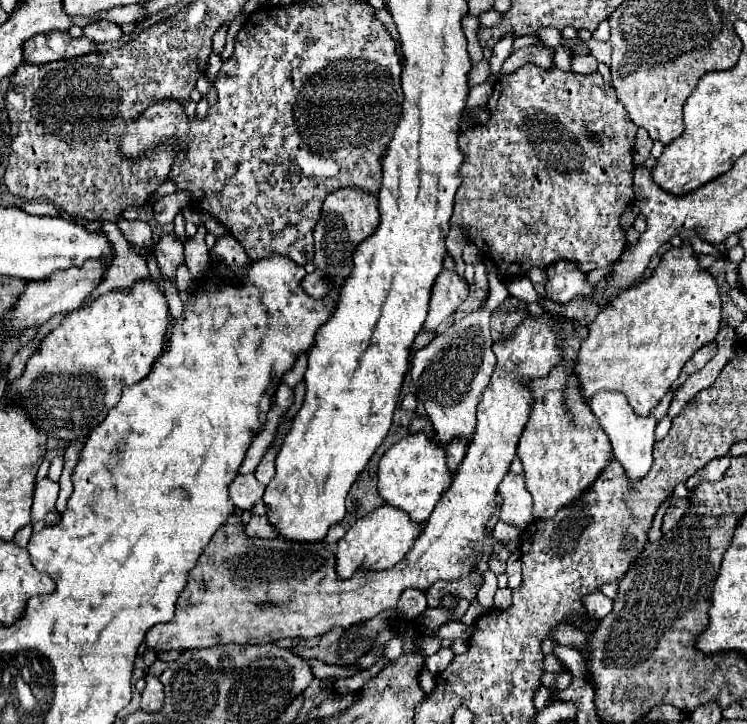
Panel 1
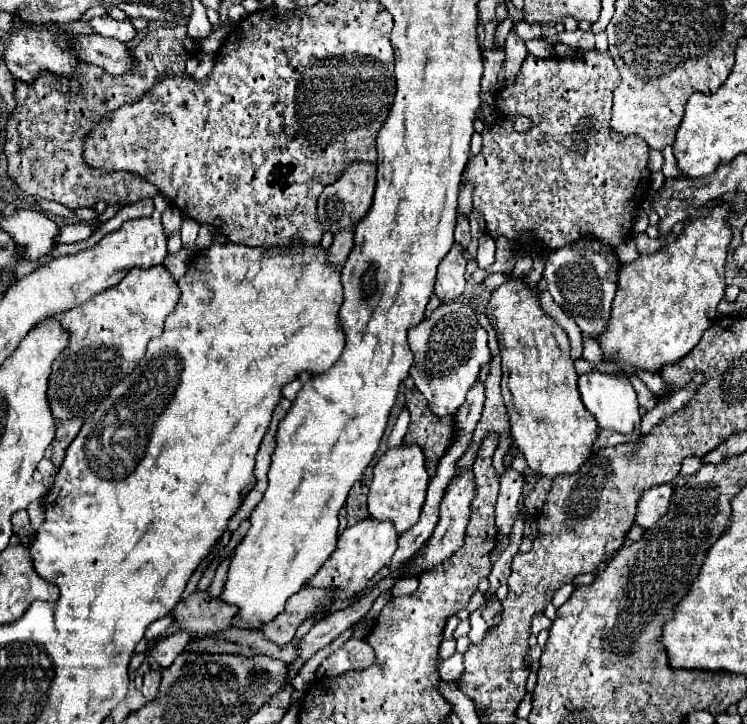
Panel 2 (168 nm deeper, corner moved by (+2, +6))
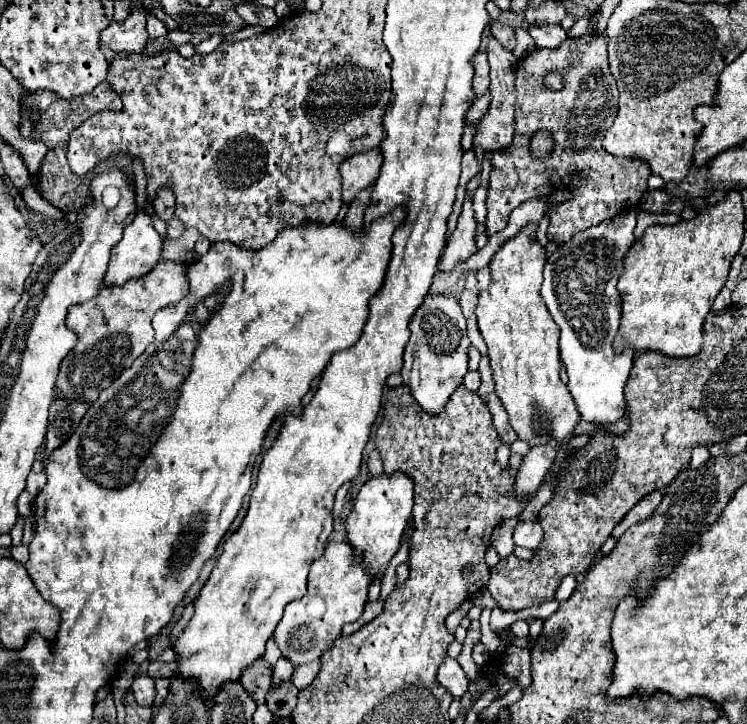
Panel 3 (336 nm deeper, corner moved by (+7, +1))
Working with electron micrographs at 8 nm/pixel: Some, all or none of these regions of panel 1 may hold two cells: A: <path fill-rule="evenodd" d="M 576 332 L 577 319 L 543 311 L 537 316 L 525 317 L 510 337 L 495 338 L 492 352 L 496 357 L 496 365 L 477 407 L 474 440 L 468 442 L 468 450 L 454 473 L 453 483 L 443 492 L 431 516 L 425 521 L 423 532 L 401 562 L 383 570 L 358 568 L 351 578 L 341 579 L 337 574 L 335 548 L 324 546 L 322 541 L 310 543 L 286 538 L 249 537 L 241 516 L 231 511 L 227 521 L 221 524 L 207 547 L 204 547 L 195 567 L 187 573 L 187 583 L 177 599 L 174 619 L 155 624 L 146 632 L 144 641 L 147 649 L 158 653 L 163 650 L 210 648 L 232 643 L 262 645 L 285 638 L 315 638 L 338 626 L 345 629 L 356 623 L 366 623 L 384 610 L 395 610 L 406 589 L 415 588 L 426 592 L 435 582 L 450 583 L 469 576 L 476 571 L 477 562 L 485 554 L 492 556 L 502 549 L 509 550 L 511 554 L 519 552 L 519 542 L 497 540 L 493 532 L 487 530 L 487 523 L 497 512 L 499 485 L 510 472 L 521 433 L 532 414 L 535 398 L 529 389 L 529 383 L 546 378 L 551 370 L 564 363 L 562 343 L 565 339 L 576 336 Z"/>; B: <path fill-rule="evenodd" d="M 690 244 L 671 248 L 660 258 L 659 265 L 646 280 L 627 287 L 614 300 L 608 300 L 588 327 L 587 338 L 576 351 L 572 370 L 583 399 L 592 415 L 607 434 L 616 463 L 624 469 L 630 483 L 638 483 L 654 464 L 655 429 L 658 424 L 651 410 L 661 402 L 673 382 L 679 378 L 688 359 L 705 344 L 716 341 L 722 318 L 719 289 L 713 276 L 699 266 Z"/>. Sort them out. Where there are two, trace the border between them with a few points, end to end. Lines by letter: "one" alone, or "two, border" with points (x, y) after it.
A: one
B: two, border (587, 401), (599, 391), (620, 392), (637, 415), (649, 416)

